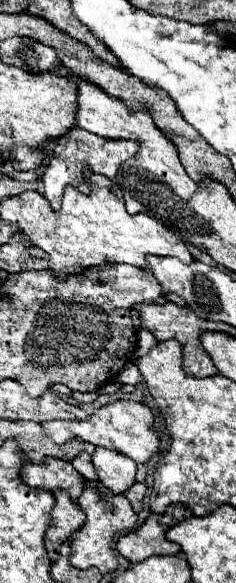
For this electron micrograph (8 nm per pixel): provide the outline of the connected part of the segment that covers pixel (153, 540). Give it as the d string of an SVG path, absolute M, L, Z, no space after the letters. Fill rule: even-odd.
M170 505L162 515L152 513L142 527L118 539L116 551L130 563L142 561L152 555L178 555L180 547L166 539L166 531L188 517L190 511L184 505Z

